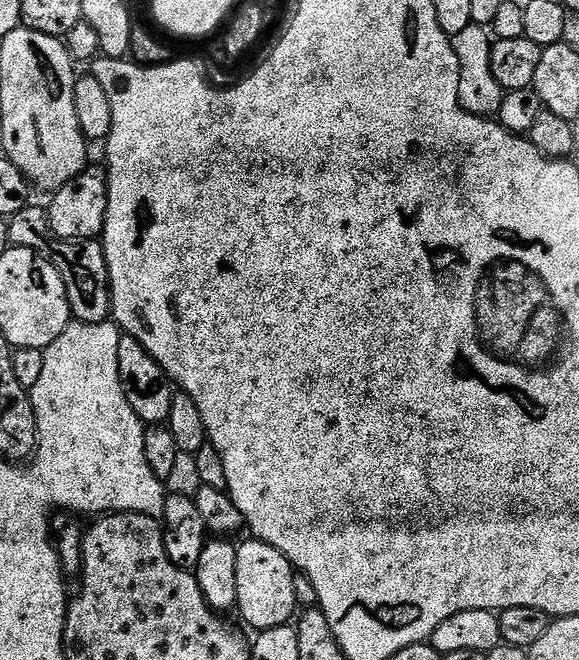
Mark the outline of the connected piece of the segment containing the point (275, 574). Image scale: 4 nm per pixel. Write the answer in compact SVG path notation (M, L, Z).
M248 538L238 547L238 598L235 611L257 633L289 623L297 615L294 598L296 572L292 563L274 546L255 538Z

